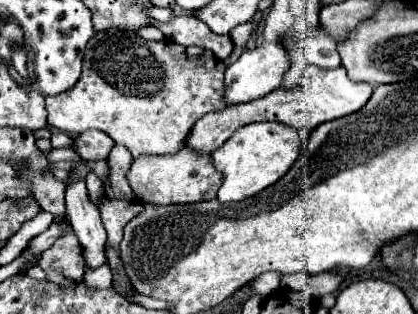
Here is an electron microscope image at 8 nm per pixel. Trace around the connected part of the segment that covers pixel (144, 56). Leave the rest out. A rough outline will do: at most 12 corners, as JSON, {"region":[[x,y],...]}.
{"region":[[105,30],[49,126],[175,154],[223,110],[225,64]]}

